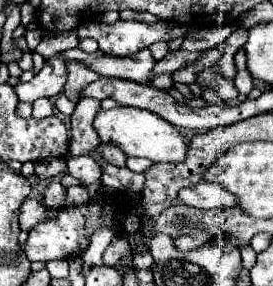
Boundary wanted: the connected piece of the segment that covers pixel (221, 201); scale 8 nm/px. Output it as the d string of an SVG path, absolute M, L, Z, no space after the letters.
M201 180L197 186L189 186L183 188L179 192L179 200L187 206L195 206L195 208L231 208L237 206L237 198L233 198L233 194L229 194L227 190L223 190L221 186L217 186L215 182L205 182Z

